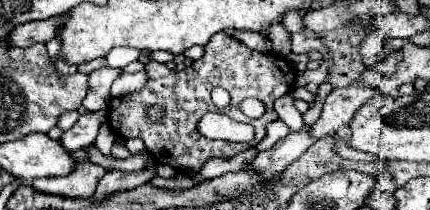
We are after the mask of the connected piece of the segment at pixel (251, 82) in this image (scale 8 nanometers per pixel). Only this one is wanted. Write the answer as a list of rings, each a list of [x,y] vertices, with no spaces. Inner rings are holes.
[[[219,31],[219,35],[213,35],[211,41],[205,45],[205,55],[197,61],[193,61],[189,67],[183,71],[173,71],[165,63],[149,61],[147,63],[147,73],[149,81],[141,91],[129,93],[125,97],[113,97],[107,107],[107,117],[109,125],[115,133],[119,133],[125,139],[141,139],[147,147],[147,151],[157,159],[157,163],[171,165],[173,169],[191,169],[199,171],[209,159],[213,157],[223,157],[231,159],[237,153],[255,147],[263,137],[265,137],[265,125],[269,121],[277,119],[277,113],[273,109],[273,101],[285,95],[287,91],[293,89],[295,85],[295,69],[289,65],[289,61],[281,55],[273,53],[259,53],[251,51],[237,39],[233,39],[229,33]],[[213,87],[223,87],[231,95],[229,107],[225,107],[225,115],[231,111],[237,111],[237,105],[247,99],[247,97],[257,97],[265,103],[267,111],[261,119],[249,119],[245,115],[229,115],[235,121],[249,123],[255,127],[255,139],[249,143],[229,143],[229,141],[213,141],[203,137],[197,131],[199,119],[207,111],[221,111],[217,105],[211,101],[211,91]],[[159,105],[165,111],[165,117],[159,121],[147,121],[147,107]]]

